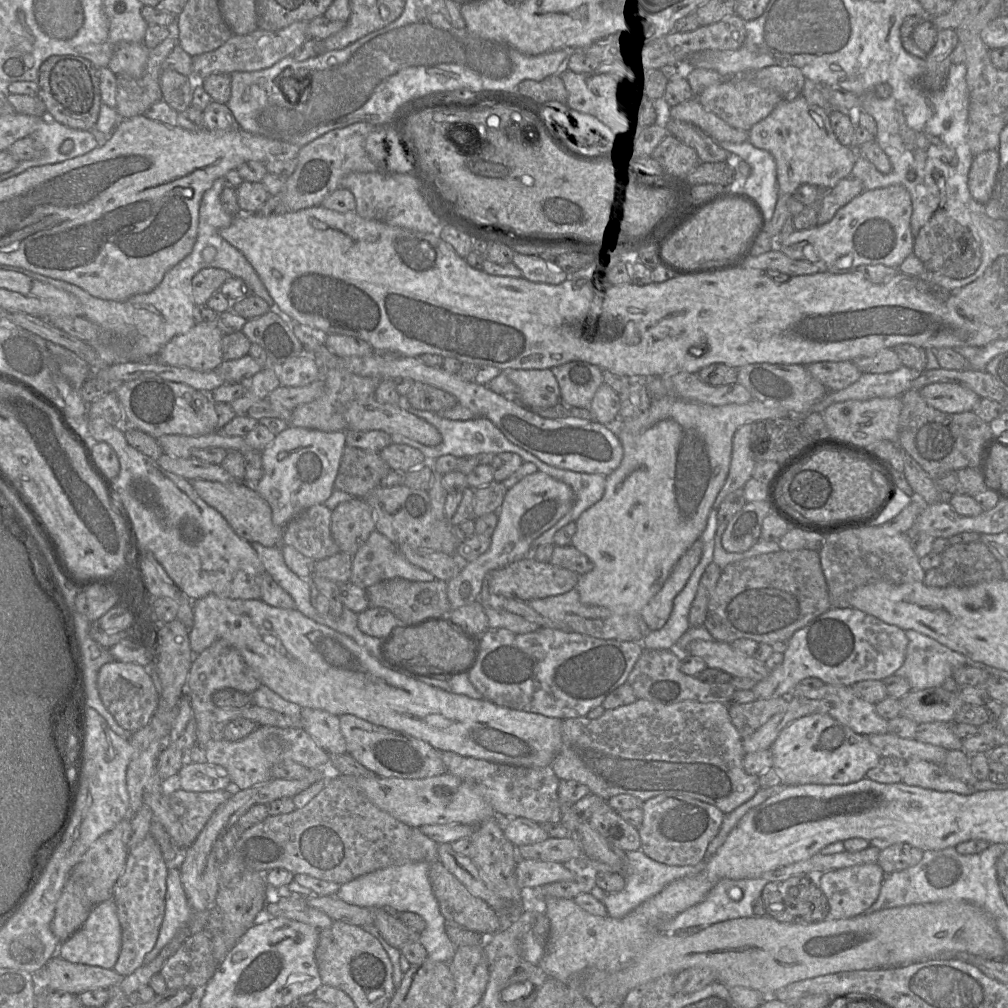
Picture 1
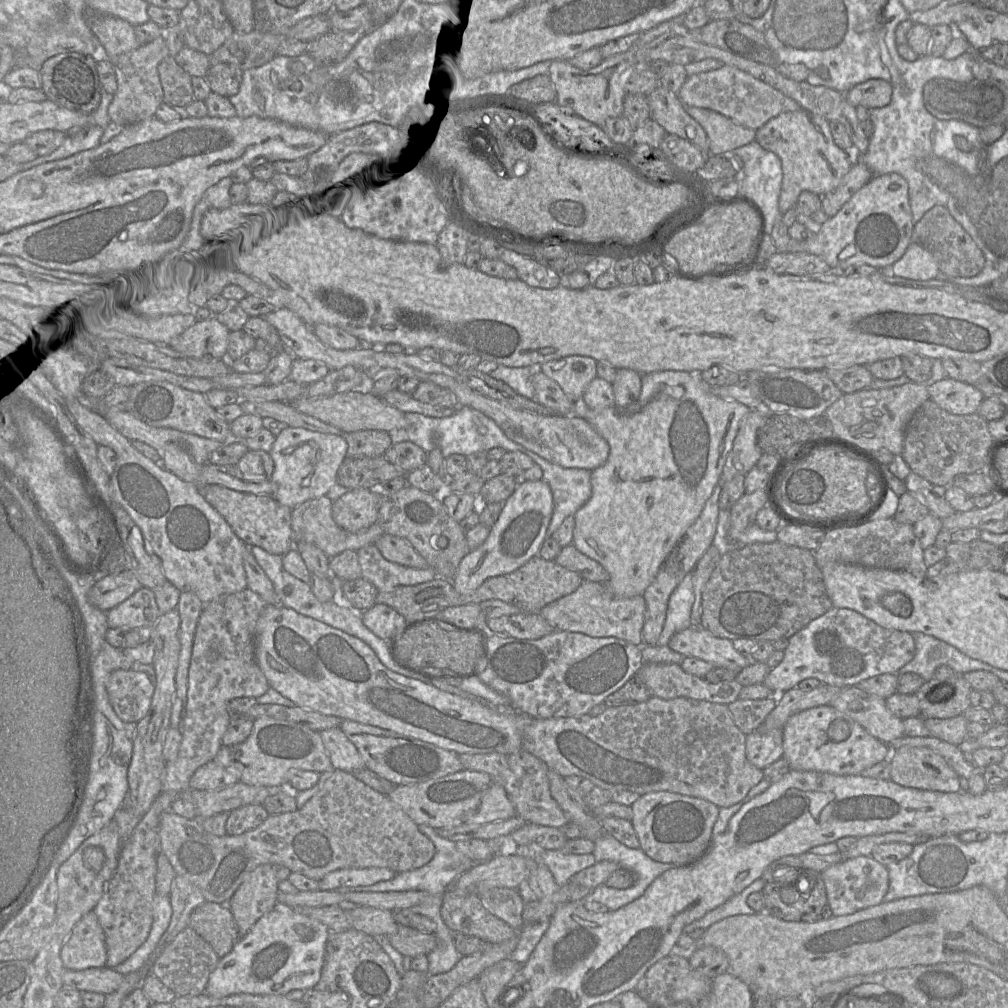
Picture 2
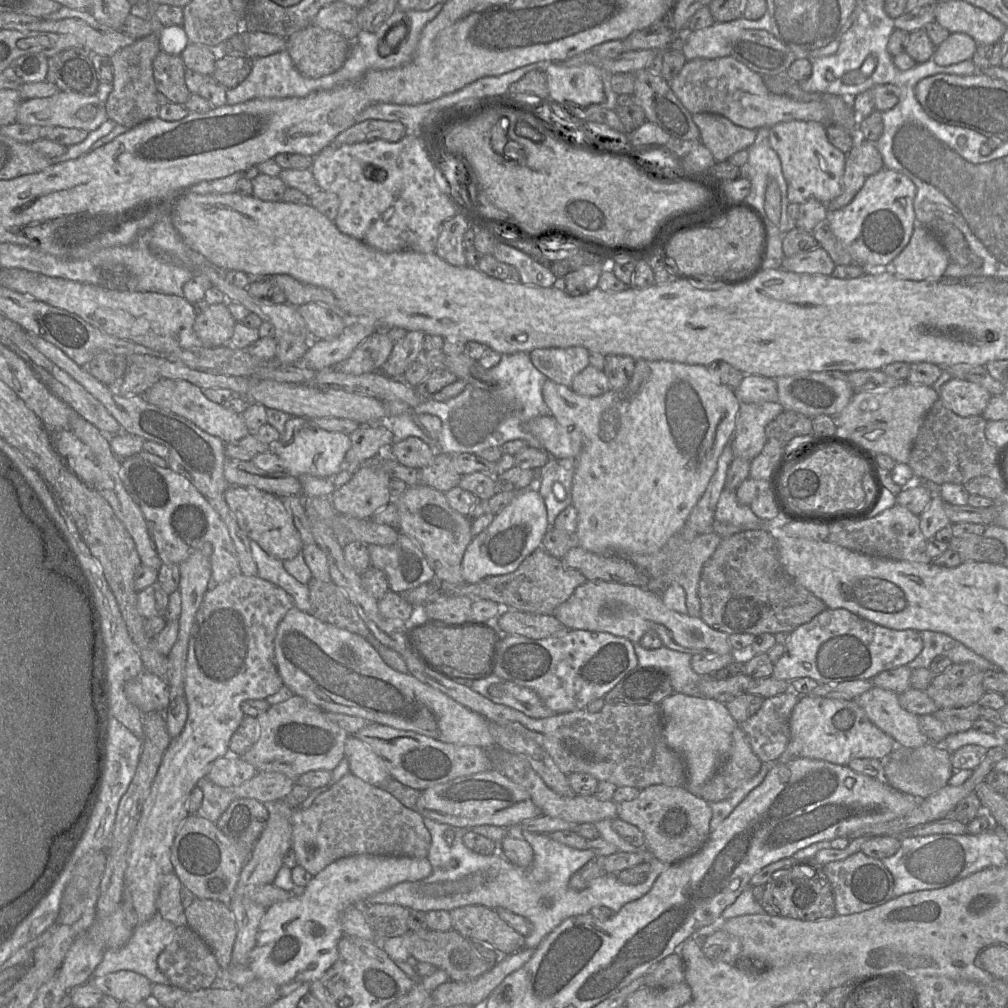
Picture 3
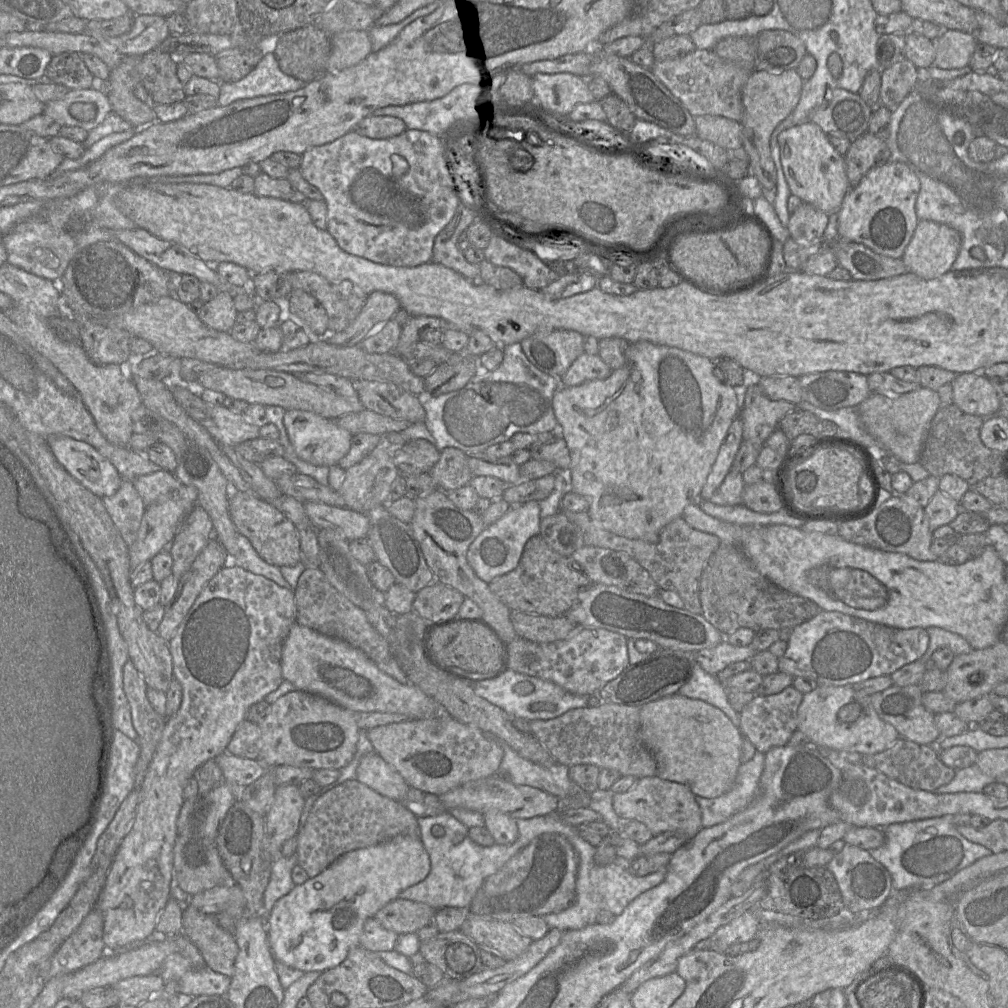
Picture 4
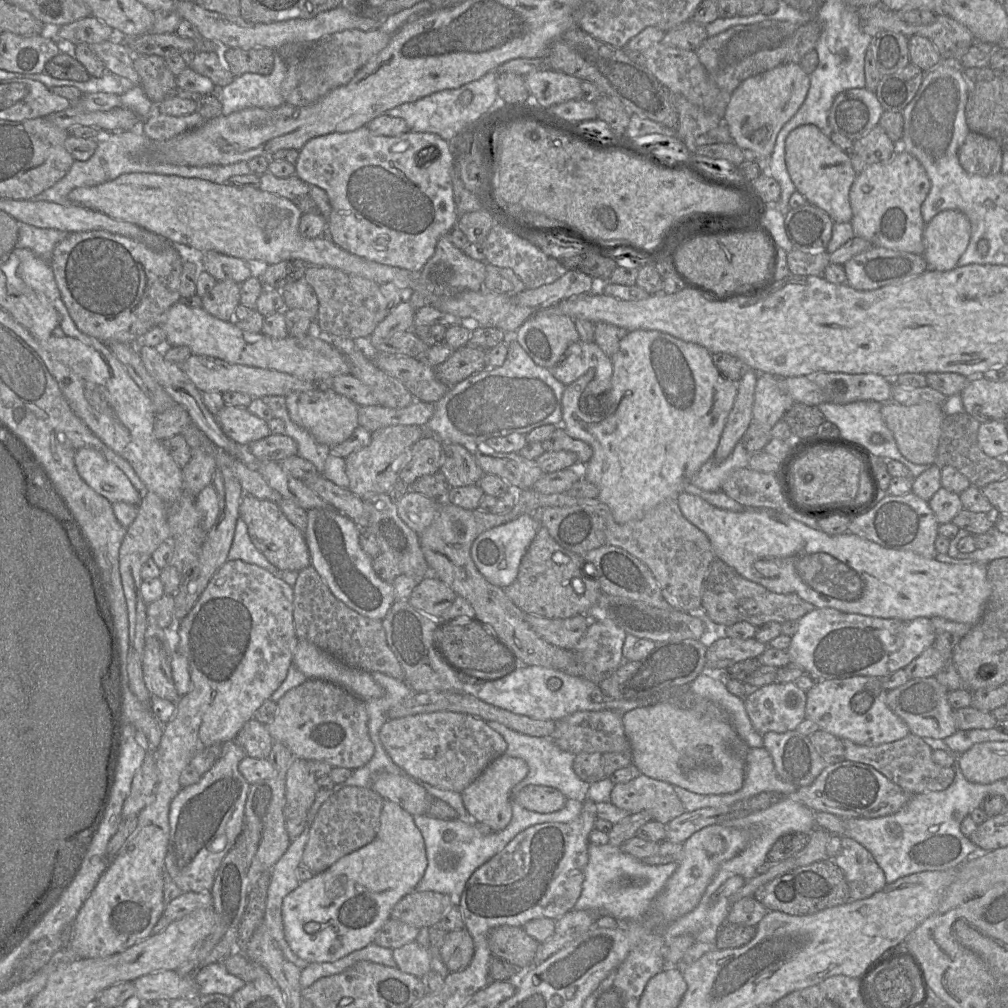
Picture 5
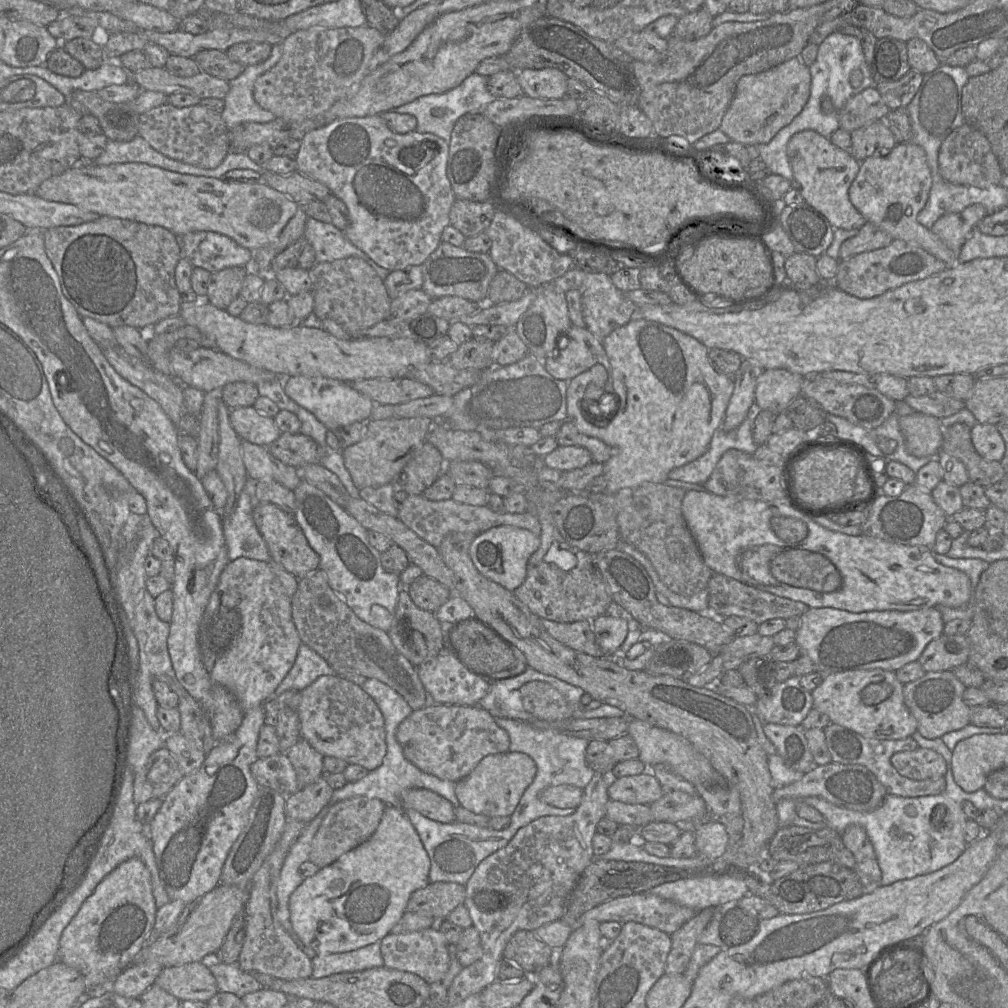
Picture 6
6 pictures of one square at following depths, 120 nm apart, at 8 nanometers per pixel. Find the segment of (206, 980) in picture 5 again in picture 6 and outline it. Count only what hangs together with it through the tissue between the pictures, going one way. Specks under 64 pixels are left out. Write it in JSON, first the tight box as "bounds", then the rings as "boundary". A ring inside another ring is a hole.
{"bounds":[207,962,263,997],"boundary":[[[211,962],[207,966],[216,979],[218,992],[229,992],[242,997],[263,988],[252,973],[242,970],[238,964]]]}

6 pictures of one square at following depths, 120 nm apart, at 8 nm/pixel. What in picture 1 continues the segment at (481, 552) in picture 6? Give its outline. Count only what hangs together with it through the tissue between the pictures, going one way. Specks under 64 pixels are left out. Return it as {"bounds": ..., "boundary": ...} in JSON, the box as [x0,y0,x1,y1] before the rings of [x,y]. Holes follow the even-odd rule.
{"bounds":[447,471,574,610],"boundary":[[[541,471],[525,476],[508,489],[498,511],[499,520],[490,547],[476,559],[463,563],[460,572],[447,581],[451,610],[479,601],[484,579],[493,570],[530,556],[533,541],[568,513],[573,501],[574,494],[569,485]]]}

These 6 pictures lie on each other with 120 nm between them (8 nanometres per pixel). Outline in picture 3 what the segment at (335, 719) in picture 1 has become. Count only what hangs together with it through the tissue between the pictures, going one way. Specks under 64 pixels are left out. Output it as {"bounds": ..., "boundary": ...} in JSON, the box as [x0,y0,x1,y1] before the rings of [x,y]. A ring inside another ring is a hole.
{"bounds":[344,735,391,787],"boundary":[[[348,735],[346,739],[344,757],[348,759],[350,773],[368,784],[382,787],[391,778],[383,761],[354,735]]]}

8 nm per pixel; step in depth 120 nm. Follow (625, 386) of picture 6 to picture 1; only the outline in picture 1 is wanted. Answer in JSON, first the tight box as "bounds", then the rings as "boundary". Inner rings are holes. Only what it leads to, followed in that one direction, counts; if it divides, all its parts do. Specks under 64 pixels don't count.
{"bounds":[505,369,789,638],"boundary":[[[505,369],[518,387],[518,402],[526,407],[552,407],[561,400],[558,381],[551,369]],[[662,398],[659,400],[653,400],[649,410],[636,419],[623,419],[624,421],[620,426],[617,418],[617,420],[612,422],[610,425],[606,425],[619,438],[623,447],[623,458],[619,467],[606,476],[606,485],[603,497],[589,509],[584,511],[576,520],[577,530],[572,537],[571,545],[586,555],[594,564],[591,571],[579,576],[579,580],[575,588],[577,588],[579,592],[580,601],[585,605],[607,607],[617,614],[640,615],[639,625],[644,638],[650,630],[641,617],[641,611],[651,600],[651,598],[660,591],[676,563],[694,544],[694,542],[701,537],[703,531],[705,530],[709,513],[713,508],[713,503],[721,488],[725,484],[729,473],[733,450],[733,438],[736,431],[742,425],[747,423],[756,423],[762,420],[783,418],[789,415],[788,410],[779,406],[774,401],[761,402],[758,400],[752,400],[746,404],[712,406],[677,398]]]}

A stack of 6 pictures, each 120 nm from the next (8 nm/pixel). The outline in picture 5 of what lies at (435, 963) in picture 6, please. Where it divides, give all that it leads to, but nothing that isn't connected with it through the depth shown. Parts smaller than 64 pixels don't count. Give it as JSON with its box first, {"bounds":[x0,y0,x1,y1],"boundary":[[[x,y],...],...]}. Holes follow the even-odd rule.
{"bounds":[392,941,432,978],"boundary":[[[416,941],[394,948],[392,955],[399,970],[418,978],[432,970],[432,951],[428,946],[422,946]]]}

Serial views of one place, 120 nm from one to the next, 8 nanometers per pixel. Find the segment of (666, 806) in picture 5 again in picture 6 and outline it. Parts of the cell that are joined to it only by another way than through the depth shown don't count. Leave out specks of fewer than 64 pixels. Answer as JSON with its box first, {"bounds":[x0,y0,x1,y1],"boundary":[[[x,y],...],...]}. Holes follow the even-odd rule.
{"bounds":[608,770,664,804],"boundary":[[[650,770],[617,778],[608,788],[610,800],[627,804],[647,804],[660,799],[664,791]]]}

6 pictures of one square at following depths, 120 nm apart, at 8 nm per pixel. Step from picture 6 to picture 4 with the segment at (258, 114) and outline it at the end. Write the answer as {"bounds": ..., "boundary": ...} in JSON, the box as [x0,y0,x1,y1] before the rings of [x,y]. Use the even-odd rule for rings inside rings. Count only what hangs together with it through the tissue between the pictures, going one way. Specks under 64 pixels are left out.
{"bounds":[218,51,306,106],"boundary":[[[266,51],[259,64],[243,79],[220,82],[218,106],[261,96],[294,92],[306,85],[303,81],[281,71],[272,51]]]}

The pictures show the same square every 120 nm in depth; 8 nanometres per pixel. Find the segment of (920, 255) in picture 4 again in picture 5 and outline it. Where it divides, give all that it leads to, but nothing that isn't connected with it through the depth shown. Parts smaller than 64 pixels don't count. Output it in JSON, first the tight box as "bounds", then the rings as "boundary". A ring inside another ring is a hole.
{"bounds":[923,210,971,271],"boundary":[[[945,210],[934,216],[923,231],[924,253],[929,268],[949,271],[957,267],[969,243],[971,224],[965,214]]]}

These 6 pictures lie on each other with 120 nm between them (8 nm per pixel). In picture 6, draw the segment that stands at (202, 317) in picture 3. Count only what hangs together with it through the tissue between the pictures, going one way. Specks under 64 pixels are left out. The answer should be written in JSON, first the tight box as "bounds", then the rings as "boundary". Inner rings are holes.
{"bounds":[206,267,250,310],"boundary":[[[230,267],[211,273],[206,300],[213,306],[225,310],[241,291],[243,281],[250,269]]]}

